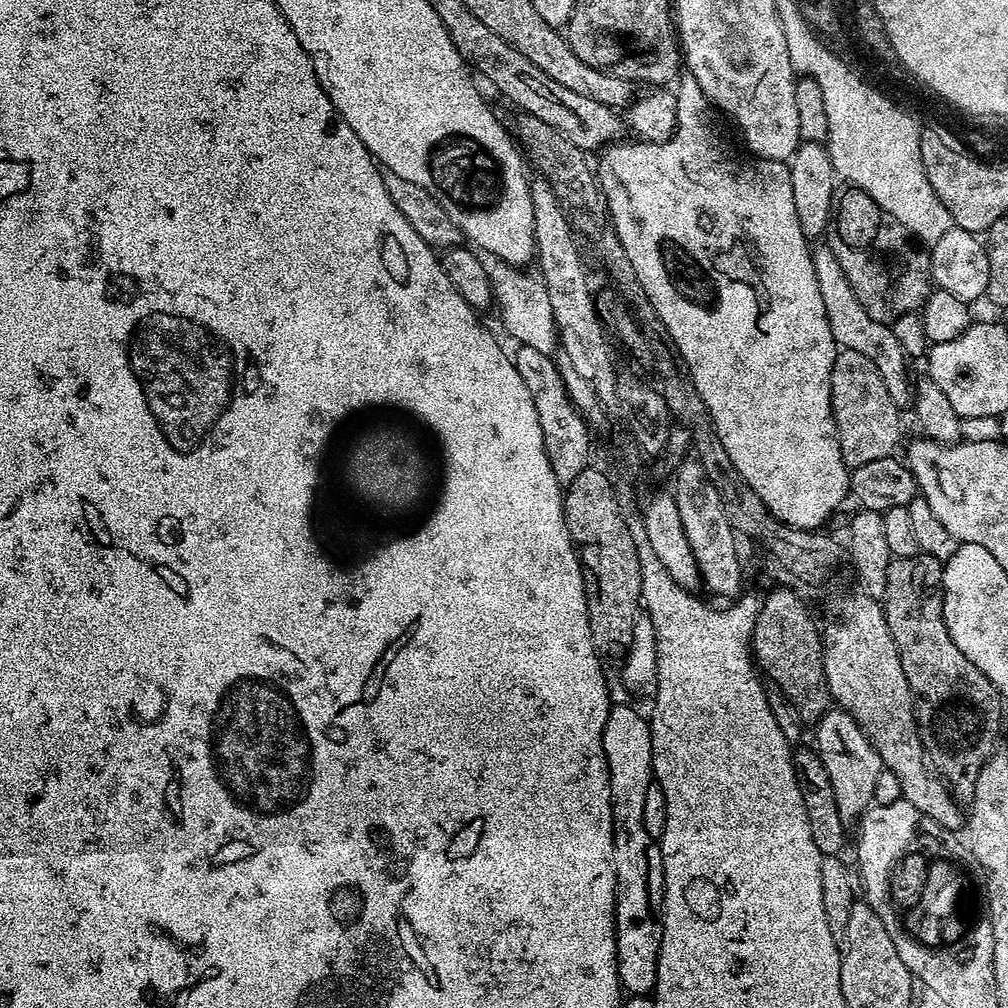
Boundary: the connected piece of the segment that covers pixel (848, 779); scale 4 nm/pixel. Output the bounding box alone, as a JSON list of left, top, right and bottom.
[814,710,885,822]

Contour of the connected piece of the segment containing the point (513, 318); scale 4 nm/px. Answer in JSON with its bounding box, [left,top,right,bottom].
[481,254,559,355]

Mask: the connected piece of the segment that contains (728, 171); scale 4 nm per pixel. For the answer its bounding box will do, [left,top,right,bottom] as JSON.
[598,74,850,530]

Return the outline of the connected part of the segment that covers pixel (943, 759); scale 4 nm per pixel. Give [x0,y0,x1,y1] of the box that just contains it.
[882,555,1002,802]

